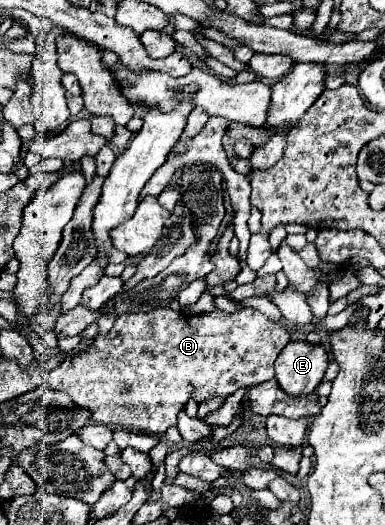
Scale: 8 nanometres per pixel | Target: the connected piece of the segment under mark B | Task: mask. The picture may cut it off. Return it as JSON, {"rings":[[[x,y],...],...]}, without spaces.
{"rings":[[[159,307],[155,311],[149,311],[149,313],[129,313],[129,315],[119,315],[113,329],[105,335],[105,337],[95,337],[95,343],[89,351],[83,351],[79,355],[75,355],[73,359],[69,361],[63,361],[57,369],[53,369],[49,373],[49,385],[51,389],[55,391],[65,391],[69,393],[69,397],[83,409],[91,411],[91,421],[93,423],[101,423],[101,425],[119,425],[119,427],[135,427],[135,429],[141,429],[149,435],[163,435],[171,425],[177,425],[177,415],[185,409],[185,403],[193,397],[197,403],[203,403],[207,399],[213,399],[213,397],[227,397],[227,395],[233,395],[237,389],[241,387],[251,387],[251,385],[257,385],[257,383],[263,383],[263,381],[269,381],[273,379],[273,363],[277,359],[277,355],[281,353],[281,349],[289,343],[289,331],[285,329],[283,323],[277,323],[277,321],[271,321],[267,319],[261,311],[257,309],[241,309],[237,313],[223,313],[219,309],[215,309],[213,313],[203,313],[203,315],[181,315],[179,311],[173,311],[169,307]]]}

